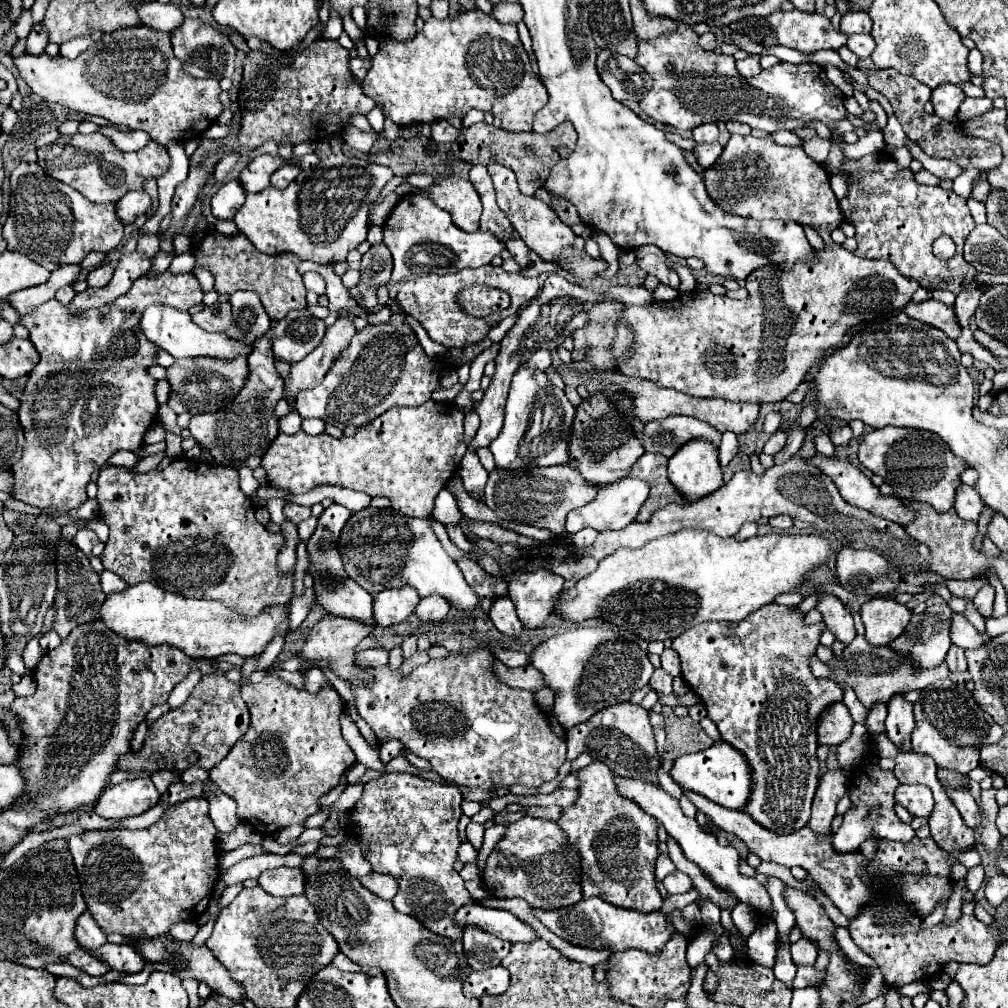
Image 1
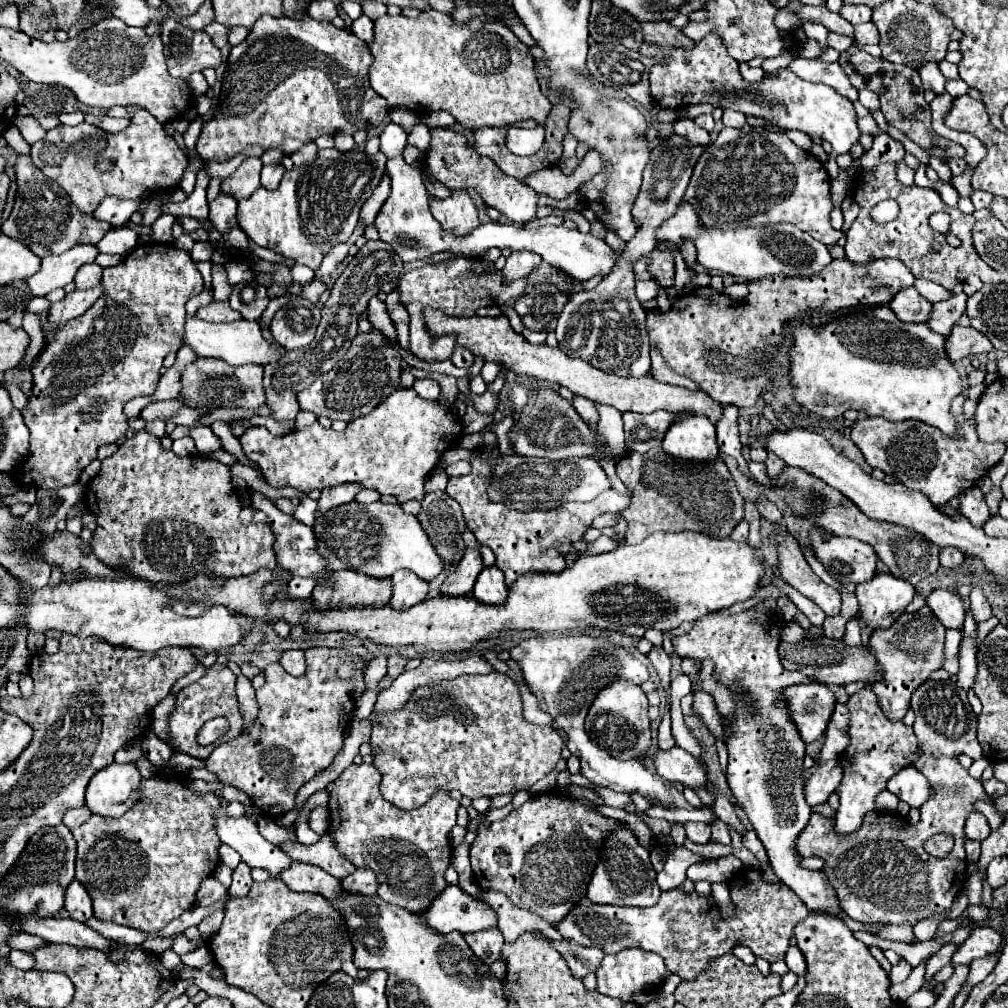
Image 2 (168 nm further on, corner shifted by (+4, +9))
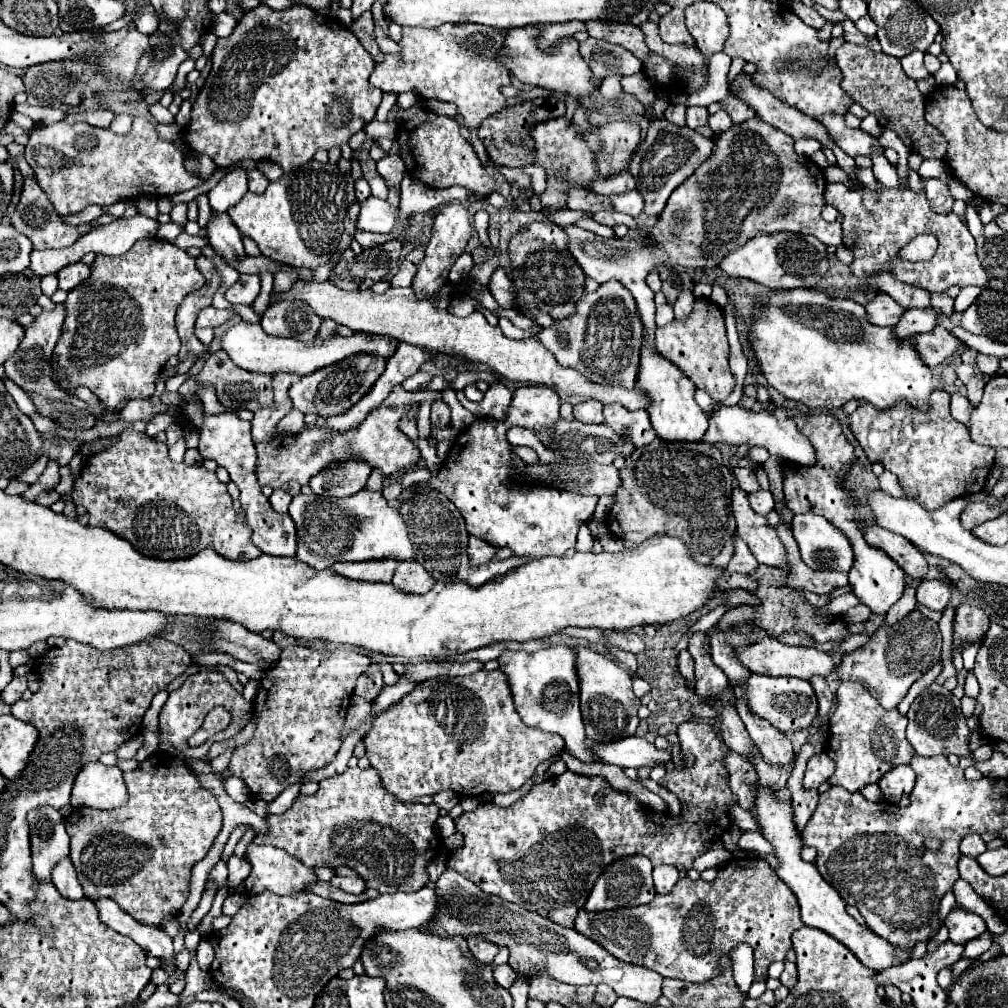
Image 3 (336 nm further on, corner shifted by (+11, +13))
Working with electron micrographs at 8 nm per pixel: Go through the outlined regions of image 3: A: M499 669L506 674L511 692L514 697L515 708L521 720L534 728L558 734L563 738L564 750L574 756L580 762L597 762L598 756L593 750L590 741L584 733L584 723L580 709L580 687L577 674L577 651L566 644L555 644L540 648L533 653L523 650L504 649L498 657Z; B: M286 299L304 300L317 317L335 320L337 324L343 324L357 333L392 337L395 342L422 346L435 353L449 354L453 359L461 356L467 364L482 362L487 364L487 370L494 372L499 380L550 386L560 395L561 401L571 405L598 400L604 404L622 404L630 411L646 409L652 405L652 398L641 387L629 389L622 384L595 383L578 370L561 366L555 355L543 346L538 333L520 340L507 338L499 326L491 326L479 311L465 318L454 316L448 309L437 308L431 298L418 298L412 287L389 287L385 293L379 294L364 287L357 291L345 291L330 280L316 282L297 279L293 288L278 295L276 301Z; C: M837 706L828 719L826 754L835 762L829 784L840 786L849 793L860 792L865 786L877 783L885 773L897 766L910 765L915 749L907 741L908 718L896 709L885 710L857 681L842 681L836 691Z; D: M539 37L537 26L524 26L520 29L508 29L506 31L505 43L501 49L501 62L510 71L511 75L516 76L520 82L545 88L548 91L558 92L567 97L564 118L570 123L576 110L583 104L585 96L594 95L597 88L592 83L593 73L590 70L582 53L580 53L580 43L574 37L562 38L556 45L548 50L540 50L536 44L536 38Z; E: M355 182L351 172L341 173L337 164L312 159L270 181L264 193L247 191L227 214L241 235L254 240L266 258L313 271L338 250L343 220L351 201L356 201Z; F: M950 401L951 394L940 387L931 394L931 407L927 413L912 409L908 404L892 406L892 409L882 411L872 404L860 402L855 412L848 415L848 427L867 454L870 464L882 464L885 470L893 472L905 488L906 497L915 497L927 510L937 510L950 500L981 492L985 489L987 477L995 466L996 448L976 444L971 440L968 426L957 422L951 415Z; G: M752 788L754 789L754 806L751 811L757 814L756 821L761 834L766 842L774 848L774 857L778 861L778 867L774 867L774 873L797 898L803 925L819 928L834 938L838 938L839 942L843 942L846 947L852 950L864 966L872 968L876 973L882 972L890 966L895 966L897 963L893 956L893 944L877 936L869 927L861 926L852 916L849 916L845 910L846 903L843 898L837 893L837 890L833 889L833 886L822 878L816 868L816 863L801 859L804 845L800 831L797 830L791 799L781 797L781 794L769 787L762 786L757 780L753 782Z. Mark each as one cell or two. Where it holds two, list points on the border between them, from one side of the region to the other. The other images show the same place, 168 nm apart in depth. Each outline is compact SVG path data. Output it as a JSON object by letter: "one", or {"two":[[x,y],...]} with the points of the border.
{"A":"one","B":"one","C":"one","D":"one","E":"one","F":"one","G":"one"}

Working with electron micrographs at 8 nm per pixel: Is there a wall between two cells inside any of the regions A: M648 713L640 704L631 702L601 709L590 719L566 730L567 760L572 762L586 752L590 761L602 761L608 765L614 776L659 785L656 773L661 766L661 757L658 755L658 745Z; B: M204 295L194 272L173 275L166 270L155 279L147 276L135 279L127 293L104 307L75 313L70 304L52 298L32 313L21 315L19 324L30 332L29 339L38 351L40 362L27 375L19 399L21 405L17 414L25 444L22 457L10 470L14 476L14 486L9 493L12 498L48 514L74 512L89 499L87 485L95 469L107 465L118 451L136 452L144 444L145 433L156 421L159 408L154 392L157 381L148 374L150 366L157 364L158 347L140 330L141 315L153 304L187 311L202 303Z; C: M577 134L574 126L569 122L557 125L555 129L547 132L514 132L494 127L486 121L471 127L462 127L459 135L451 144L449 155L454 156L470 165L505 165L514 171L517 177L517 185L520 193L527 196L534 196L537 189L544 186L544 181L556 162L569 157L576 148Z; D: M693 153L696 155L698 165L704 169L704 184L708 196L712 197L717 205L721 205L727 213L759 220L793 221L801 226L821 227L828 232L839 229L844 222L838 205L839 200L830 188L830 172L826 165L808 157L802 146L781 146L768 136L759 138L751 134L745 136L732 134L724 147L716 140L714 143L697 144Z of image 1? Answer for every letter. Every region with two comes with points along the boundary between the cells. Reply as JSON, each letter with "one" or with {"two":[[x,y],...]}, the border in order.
{"A":"one","B":"one","C":"one","D":{"two":[[723,147],[715,162],[704,170]]}}

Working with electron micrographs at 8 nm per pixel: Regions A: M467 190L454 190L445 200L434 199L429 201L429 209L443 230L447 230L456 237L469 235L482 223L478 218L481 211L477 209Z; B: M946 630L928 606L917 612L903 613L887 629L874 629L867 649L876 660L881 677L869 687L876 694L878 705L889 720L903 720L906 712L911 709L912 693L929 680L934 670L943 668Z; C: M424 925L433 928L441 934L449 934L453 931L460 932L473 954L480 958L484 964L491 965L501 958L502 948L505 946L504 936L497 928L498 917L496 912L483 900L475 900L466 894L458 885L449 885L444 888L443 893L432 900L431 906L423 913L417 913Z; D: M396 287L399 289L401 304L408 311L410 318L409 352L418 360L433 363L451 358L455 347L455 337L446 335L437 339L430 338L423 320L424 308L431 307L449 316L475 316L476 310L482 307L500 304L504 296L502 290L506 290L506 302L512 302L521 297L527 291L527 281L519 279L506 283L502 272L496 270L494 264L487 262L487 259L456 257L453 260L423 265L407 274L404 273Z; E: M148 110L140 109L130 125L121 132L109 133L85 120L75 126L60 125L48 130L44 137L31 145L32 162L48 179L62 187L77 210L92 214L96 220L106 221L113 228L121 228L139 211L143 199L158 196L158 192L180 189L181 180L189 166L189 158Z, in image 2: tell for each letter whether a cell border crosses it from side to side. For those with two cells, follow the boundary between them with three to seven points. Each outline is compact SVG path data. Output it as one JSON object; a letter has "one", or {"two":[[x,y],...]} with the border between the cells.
{"A":"one","B":"one","C":{"two":[[496,927],[490,926],[478,931],[462,934]]},"D":"one","E":{"two":[[141,200],[139,198],[123,199],[109,196],[92,213]]}}

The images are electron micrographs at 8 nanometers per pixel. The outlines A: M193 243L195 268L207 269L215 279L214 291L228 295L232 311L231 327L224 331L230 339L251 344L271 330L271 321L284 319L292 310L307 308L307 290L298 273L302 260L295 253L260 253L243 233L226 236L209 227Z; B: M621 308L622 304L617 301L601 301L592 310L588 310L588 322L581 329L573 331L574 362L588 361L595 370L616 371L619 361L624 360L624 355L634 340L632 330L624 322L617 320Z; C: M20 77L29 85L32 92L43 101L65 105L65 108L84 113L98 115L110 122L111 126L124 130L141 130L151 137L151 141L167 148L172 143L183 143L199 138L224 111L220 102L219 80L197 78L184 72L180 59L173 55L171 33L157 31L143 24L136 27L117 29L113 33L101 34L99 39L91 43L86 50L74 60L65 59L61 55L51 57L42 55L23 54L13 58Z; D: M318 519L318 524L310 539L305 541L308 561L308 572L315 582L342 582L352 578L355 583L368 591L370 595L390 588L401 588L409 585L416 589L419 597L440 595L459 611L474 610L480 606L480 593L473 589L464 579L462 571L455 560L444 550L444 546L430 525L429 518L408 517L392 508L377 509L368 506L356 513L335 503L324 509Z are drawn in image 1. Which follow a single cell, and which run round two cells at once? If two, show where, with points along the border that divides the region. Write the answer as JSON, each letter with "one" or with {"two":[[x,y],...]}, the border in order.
{"A":{"two":[[230,297],[236,290],[251,290],[257,296],[265,313],[271,320]]},"B":"one","C":"one","D":{"two":[[353,512],[343,524],[337,542],[340,558],[349,577]]}}

